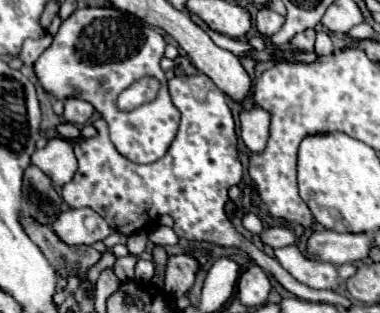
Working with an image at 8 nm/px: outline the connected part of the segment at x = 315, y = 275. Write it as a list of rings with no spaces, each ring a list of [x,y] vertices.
[[[294,244],[276,248],[274,258],[302,284],[310,288],[336,290],[338,288],[338,272],[336,266],[318,262],[306,254],[302,254]]]

